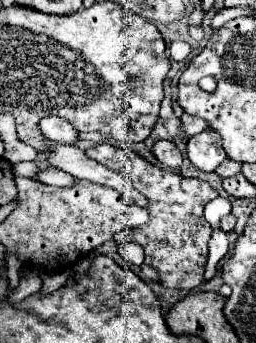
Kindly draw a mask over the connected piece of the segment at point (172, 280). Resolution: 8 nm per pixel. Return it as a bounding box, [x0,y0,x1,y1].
[85,143,219,291]

